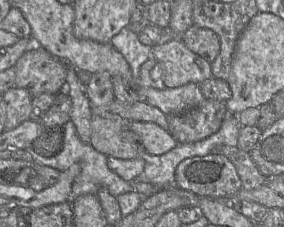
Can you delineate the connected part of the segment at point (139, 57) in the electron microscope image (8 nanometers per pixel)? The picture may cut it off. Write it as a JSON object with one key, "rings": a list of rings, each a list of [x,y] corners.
{"rings":[[[128,26],[113,36],[110,44],[126,59],[135,86],[138,86],[141,66],[151,57],[152,48],[142,44]]]}

